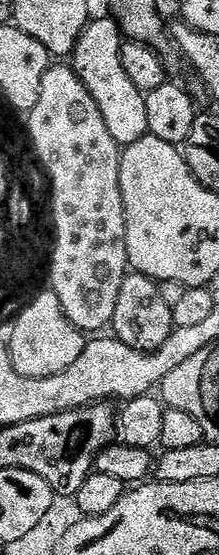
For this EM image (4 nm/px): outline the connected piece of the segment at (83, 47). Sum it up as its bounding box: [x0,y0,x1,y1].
[72,18,150,146]

